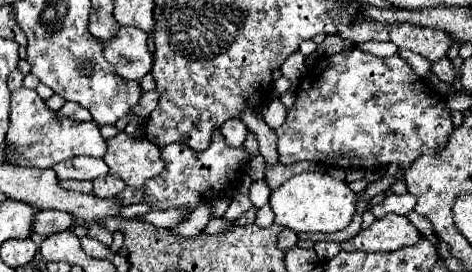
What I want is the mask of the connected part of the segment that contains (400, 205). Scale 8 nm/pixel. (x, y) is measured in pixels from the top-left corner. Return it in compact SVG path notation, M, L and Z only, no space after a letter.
M407 192L407 194L389 194L389 196L385 196L383 202L379 202L379 204L371 204L371 202L367 204L367 210L369 210L375 218L383 218L383 216L389 214L389 212L407 216L413 208L415 208L415 196L411 196L409 192Z

